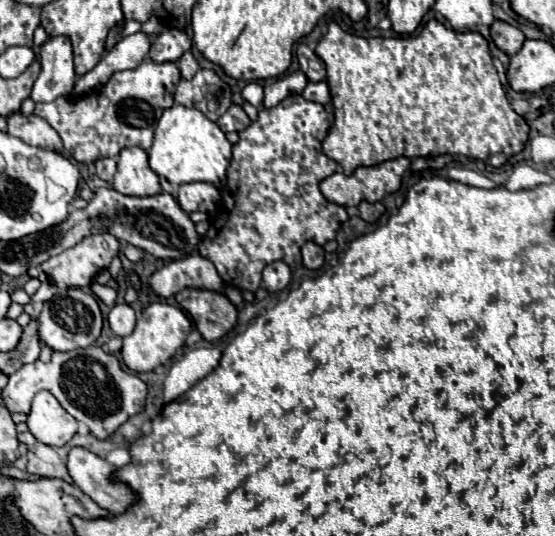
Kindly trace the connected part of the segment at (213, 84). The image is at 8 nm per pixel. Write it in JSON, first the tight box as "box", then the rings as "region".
{"box":[190,70,232,122],"region":[[[198,70],[190,82],[194,88],[194,108],[212,122],[216,122],[232,106],[232,92],[214,70]]]}

